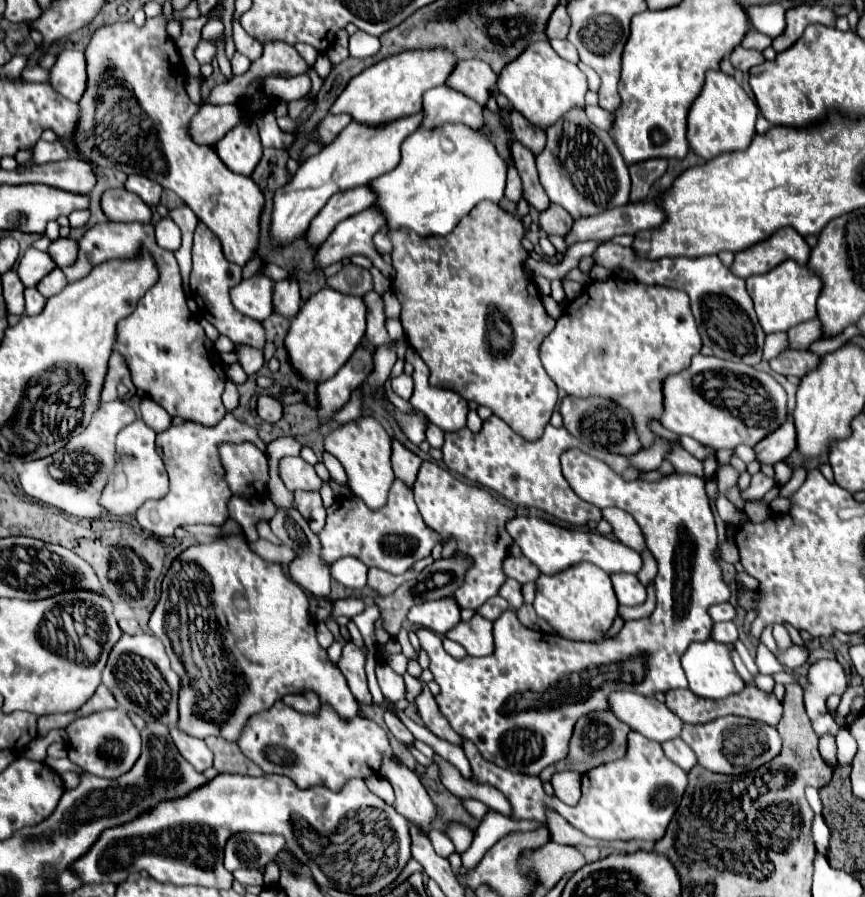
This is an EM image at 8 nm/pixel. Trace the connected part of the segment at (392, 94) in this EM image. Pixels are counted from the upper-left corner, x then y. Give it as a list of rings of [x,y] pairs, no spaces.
[[[406,51],[364,69],[356,75],[336,103],[330,107],[330,115],[346,113],[354,121],[368,127],[382,127],[402,117],[410,117],[422,111],[422,93],[442,85],[456,65],[456,57],[446,51]]]

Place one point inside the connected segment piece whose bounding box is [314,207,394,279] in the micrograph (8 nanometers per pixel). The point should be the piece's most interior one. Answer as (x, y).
(353, 236)

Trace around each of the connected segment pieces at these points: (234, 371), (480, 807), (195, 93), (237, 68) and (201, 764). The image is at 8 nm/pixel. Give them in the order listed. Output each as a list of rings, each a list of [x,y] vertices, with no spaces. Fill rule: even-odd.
[[[234,363],[226,367],[226,376],[234,381],[235,384],[241,384],[247,379],[247,374],[239,363]]]
[[[464,799],[463,806],[473,818],[478,820],[481,820],[489,811],[489,808],[486,805],[475,799]]]
[[[188,77],[188,83],[186,83],[188,95],[190,95],[190,99],[192,99],[196,105],[200,105],[200,103],[202,103],[202,95],[200,95],[200,84],[201,82],[198,81],[198,79],[192,79],[192,77]]]
[[[236,51],[234,57],[232,57],[232,73],[234,73],[234,75],[242,75],[242,73],[248,71],[248,67],[250,67],[248,57],[244,57],[242,53]]]
[[[178,727],[170,729],[172,741],[178,747],[180,755],[198,771],[202,773],[204,769],[212,767],[212,751],[206,747],[206,743],[202,739],[190,737],[184,731],[178,731]]]

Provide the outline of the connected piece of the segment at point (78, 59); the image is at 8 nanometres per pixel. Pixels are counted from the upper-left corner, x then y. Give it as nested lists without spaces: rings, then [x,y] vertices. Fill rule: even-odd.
[[[64,49],[58,53],[56,63],[50,69],[48,83],[60,95],[70,101],[78,101],[86,87],[86,61],[82,51]]]

